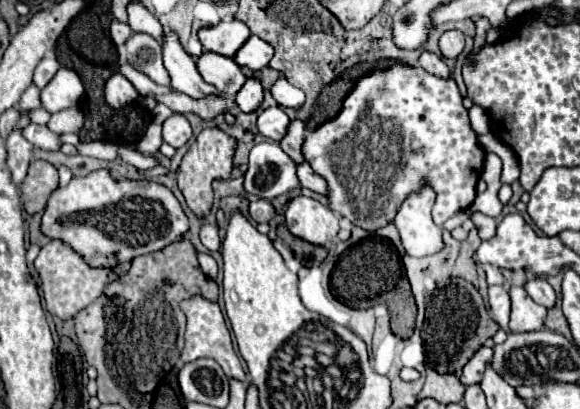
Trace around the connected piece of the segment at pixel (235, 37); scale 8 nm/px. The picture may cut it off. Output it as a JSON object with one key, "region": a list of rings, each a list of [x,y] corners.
{"region":[[[226,19],[214,27],[198,31],[204,51],[212,51],[224,57],[234,57],[238,49],[248,41],[250,29],[244,27],[238,19]]]}

